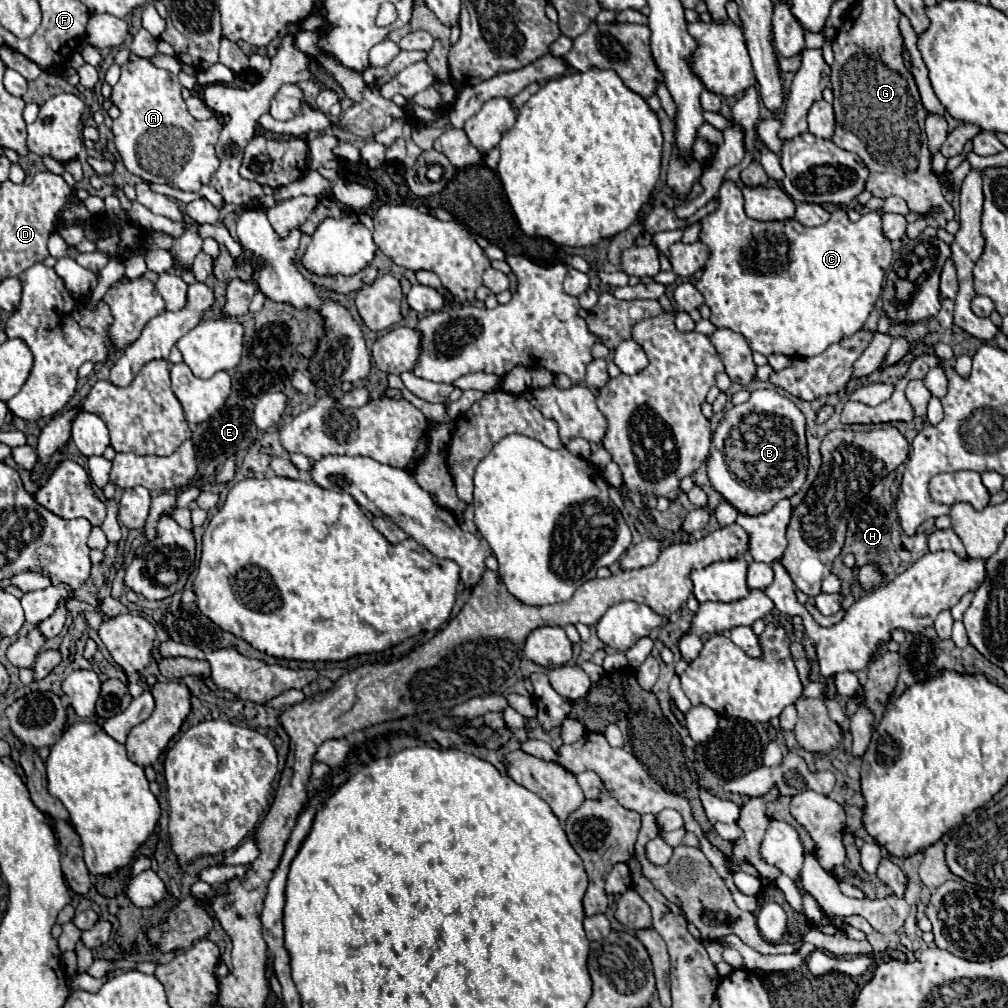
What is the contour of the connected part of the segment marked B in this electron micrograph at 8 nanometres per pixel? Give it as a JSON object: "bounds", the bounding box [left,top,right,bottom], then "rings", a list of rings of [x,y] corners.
{"bounds":[707,390,807,514],"rings":[[[755,390],[745,404],[733,406],[719,422],[707,456],[711,486],[741,514],[769,512],[779,500],[799,492],[807,476],[805,416],[775,390]]]}

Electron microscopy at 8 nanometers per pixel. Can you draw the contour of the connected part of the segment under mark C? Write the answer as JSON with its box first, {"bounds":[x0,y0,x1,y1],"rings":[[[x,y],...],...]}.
{"bounds":[695,182,893,358],"rings":[[[735,182],[721,184],[717,198],[719,206],[701,220],[699,240],[709,248],[709,258],[703,266],[703,276],[695,284],[711,308],[709,320],[717,328],[729,328],[741,334],[751,350],[763,356],[785,354],[789,358],[817,356],[827,346],[863,328],[881,296],[885,270],[893,260],[893,248],[881,230],[881,216],[877,212],[863,214],[859,222],[851,222],[845,210],[837,210],[827,224],[809,228],[795,218],[771,222],[749,218],[743,210],[741,188]]]}

